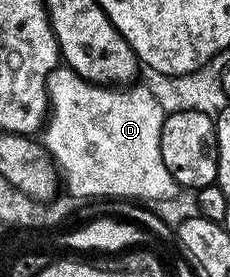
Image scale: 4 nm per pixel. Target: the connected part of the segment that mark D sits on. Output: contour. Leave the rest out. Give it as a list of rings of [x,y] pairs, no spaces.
[[[66,64],[57,65],[48,77],[48,105],[50,113],[43,127],[42,145],[56,162],[62,186],[69,195],[91,198],[137,198],[140,202],[153,204],[176,198],[178,187],[174,176],[162,160],[162,124],[165,120],[163,108],[154,100],[146,84],[129,85],[127,88],[97,86],[78,76]]]

